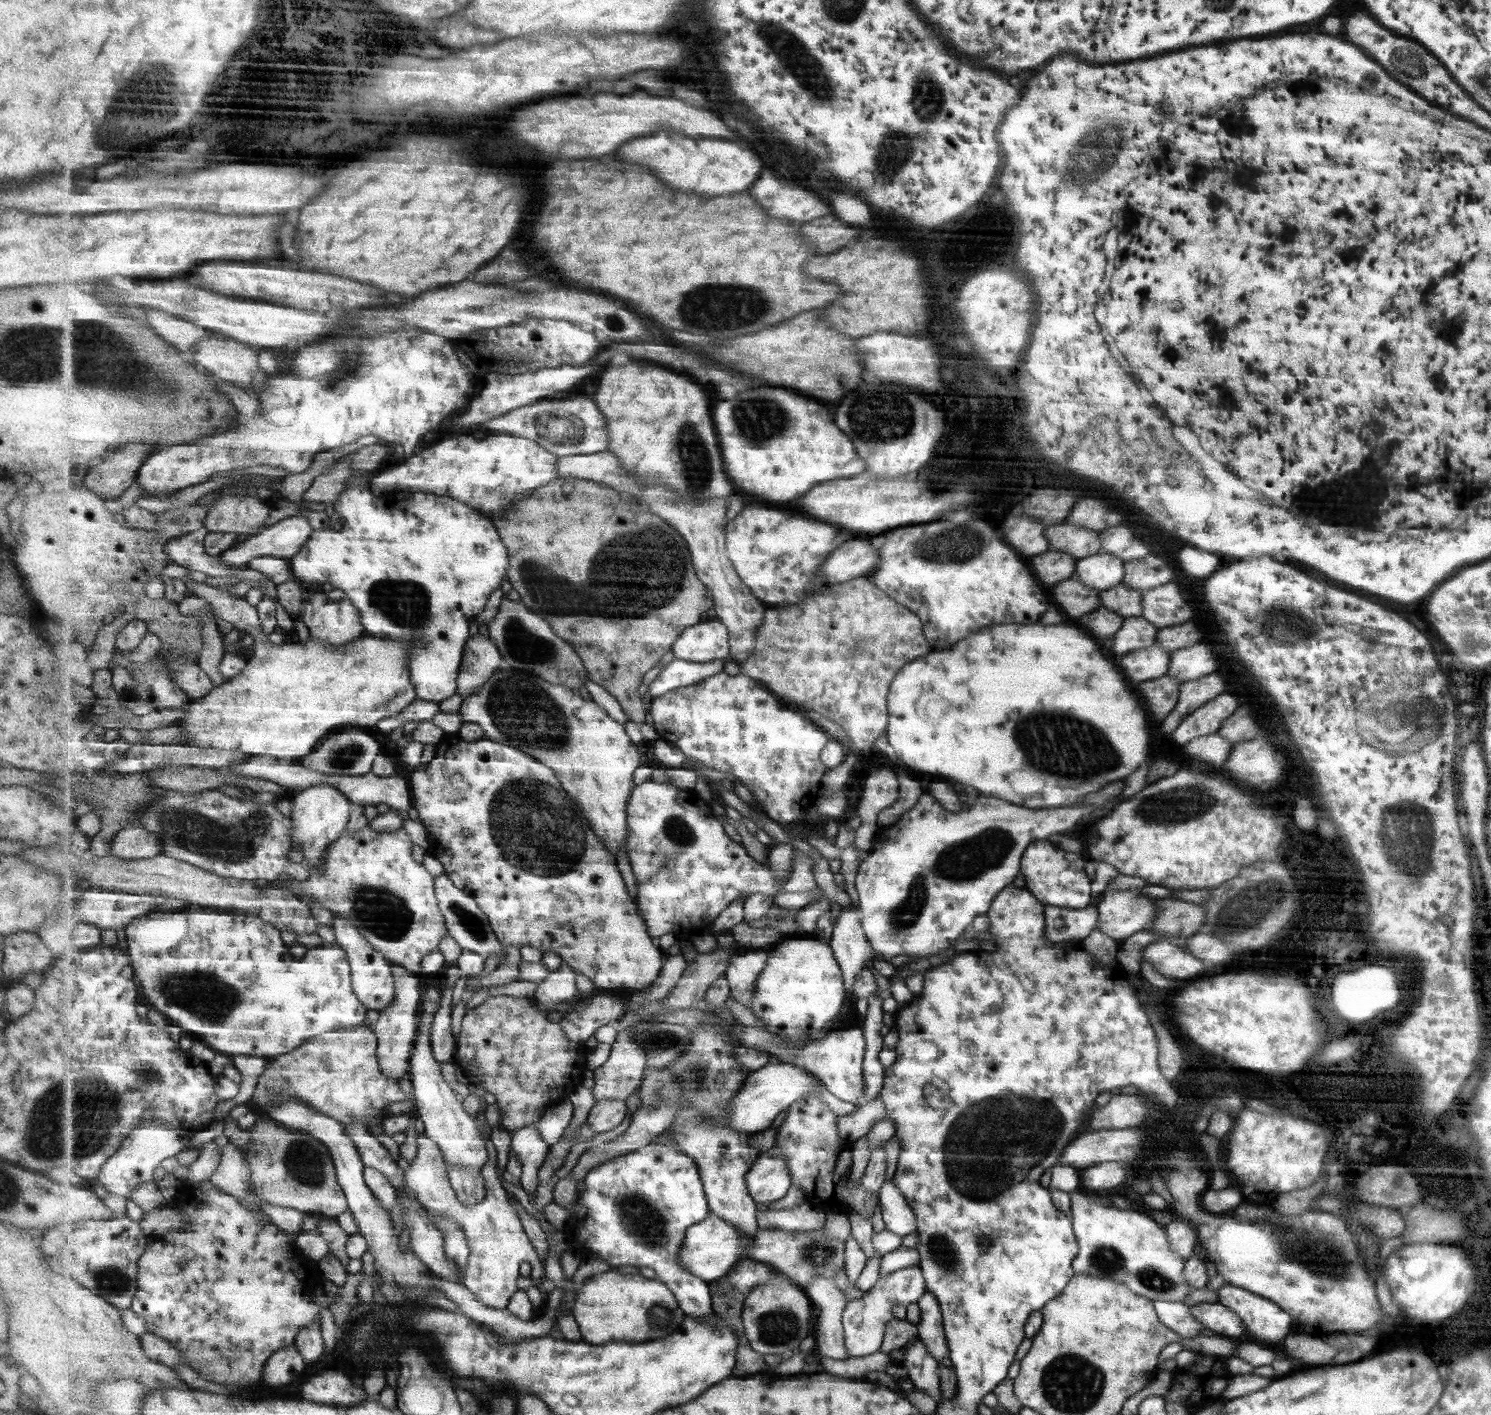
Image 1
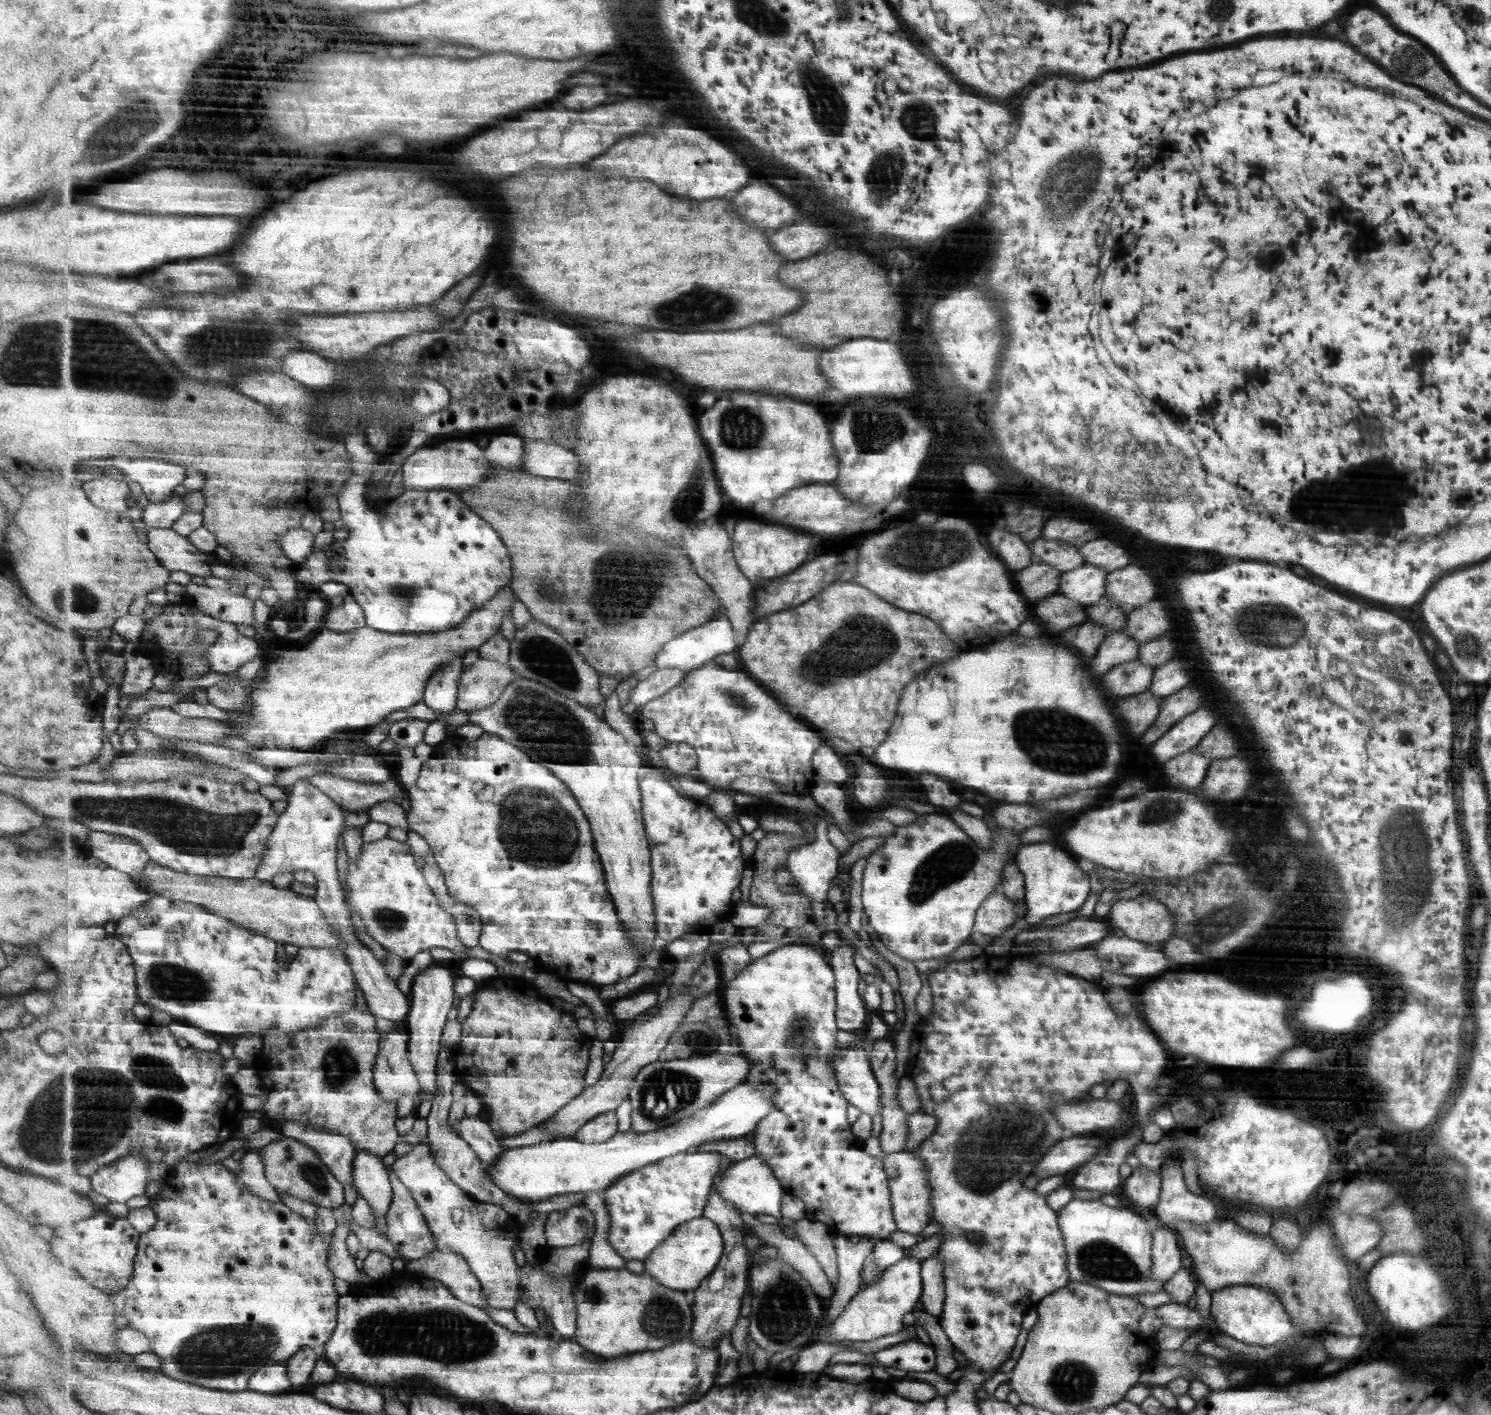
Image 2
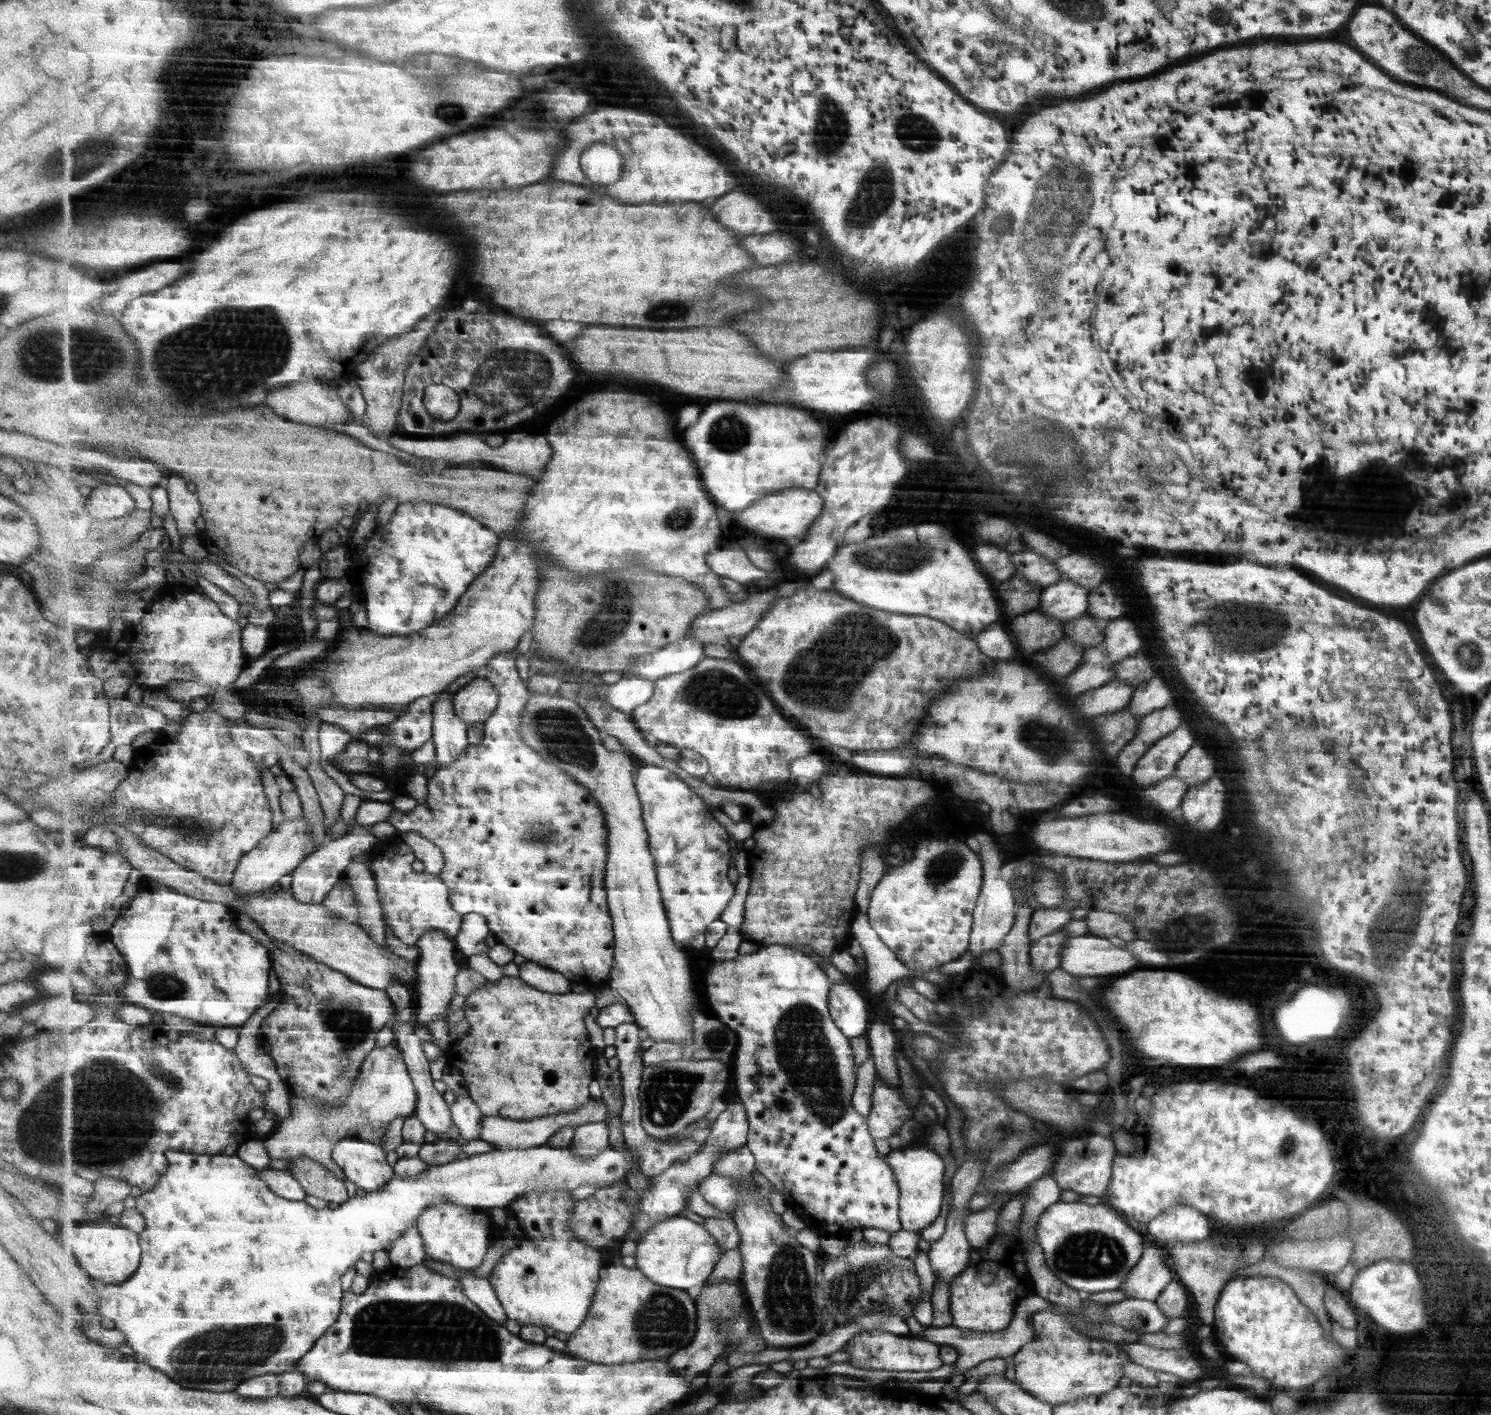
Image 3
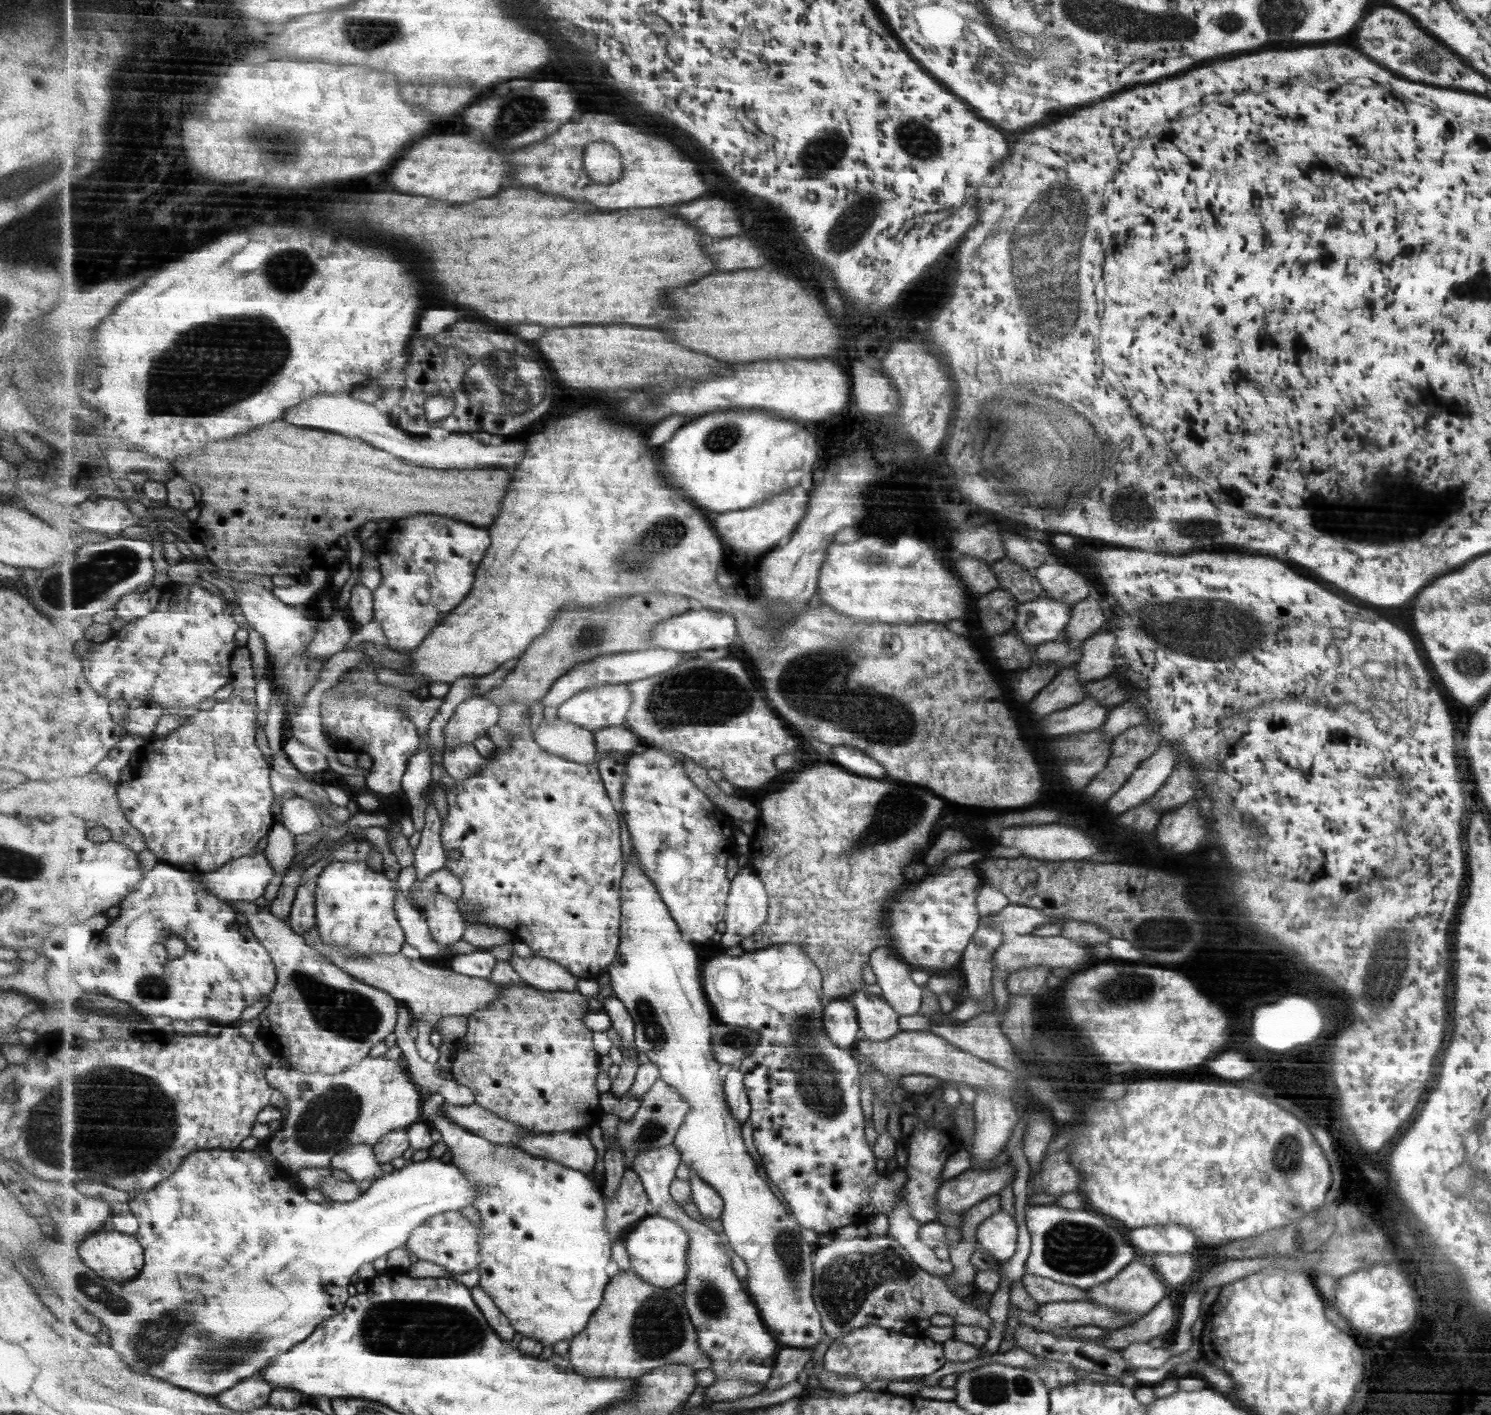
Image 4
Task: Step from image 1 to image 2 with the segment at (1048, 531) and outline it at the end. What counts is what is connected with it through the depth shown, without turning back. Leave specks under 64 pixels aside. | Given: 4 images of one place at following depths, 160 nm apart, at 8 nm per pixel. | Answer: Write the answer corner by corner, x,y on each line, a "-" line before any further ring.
1039,536
1027,545
1027,549
1033,554
1033,562
1048,564
1061,573
1082,565
1083,557
1078,553
1078,548
1071,546
1069,542
1045,540

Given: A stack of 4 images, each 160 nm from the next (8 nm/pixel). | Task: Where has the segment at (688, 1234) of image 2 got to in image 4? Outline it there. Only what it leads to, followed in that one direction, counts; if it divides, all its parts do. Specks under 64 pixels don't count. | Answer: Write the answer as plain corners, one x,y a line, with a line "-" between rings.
650,1214
627,1232
626,1245
632,1270
645,1282
657,1288
673,1288
686,1281
688,1268
689,1235
681,1224
665,1216

